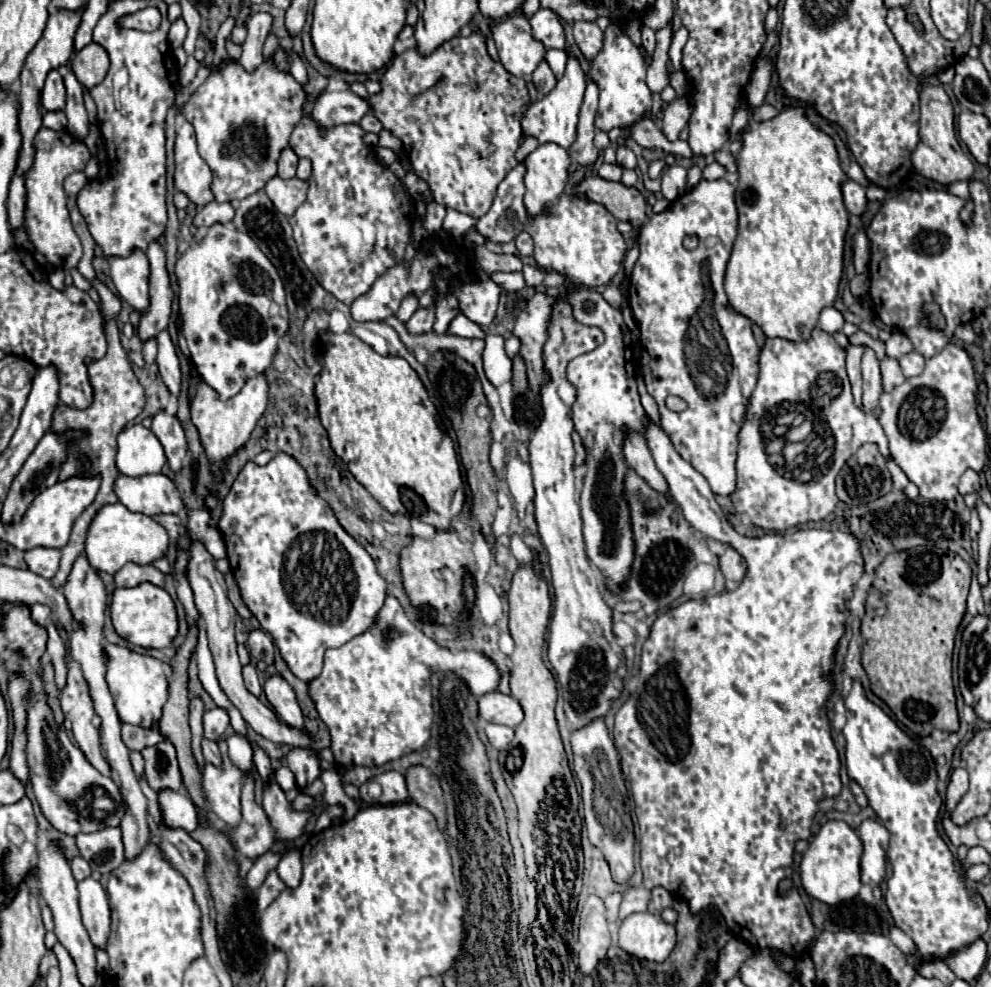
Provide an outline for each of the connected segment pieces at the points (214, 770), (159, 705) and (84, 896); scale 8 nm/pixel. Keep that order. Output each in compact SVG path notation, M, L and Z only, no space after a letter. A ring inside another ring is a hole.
M219 739L221 751L221 765L207 763L203 769L203 791L211 811L225 821L227 825L235 827L241 819L241 787L243 787L243 773L233 767L231 759L227 757L227 743Z
M105 643L103 645L107 653L107 685L109 691L115 699L115 709L119 713L119 719L129 725L139 725L139 727L155 727L161 719L163 705L169 699L169 689L167 689L167 675L165 675L165 663L137 653L129 647L119 647Z
M93 877L83 879L77 887L79 887L79 907L81 907L83 925L87 927L93 945L105 947L111 923L107 891Z

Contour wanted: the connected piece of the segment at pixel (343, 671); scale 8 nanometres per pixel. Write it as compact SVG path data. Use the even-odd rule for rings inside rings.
M387 597L381 613L367 633L351 639L339 649L329 649L325 653L325 665L321 675L309 683L311 697L319 711L319 717L331 731L331 749L337 763L343 765L385 765L393 759L401 759L413 751L423 749L429 741L433 723L433 704L430 673L457 673L459 678L467 681L475 697L483 697L491 691L497 691L501 681L501 671L481 651L459 651L451 653L449 649L439 647L433 639L425 637L403 613L395 597Z

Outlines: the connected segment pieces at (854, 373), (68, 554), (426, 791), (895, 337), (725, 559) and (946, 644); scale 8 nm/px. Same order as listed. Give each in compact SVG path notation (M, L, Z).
M853 345L846 348L846 371L853 387L855 403L861 407L861 357L865 353L865 345Z
M75 173L75 175L69 175L65 179L65 195L67 195L67 209L71 213L71 221L73 221L73 229L77 233L77 237L81 239L81 245L83 245L83 259L79 261L79 273L91 283L91 287L99 293L99 309L105 317L105 335L107 335L107 343L109 343L109 349L107 349L107 355L99 361L93 361L89 365L89 375L91 375L91 385L95 387L95 403L89 407L89 409L73 409L66 405L59 404L53 413L53 427L51 431L67 431L67 429L75 429L75 431L83 431L85 435L83 437L77 437L73 439L73 443L69 443L69 449L67 449L67 459L61 463L61 473L59 473L59 481L67 481L71 477L93 477L93 475L99 475L101 477L101 487L99 487L99 493L97 493L97 499L79 515L79 519L75 521L73 525L73 531L71 531L71 539L69 543L61 549L61 567L59 567L59 573L55 575L55 579L51 579L51 583L61 589L65 583L67 583L67 577L73 569L73 563L75 559L83 553L83 543L85 543L85 533L87 533L87 527L91 523L91 519L95 517L95 513L107 505L107 503L117 503L117 497L113 493L113 483L115 479L119 477L119 471L115 467L115 455L117 455L117 435L119 431L129 423L133 421L145 407L145 393L143 393L143 387L139 385L135 373L133 373L133 367L123 351L123 345L119 341L119 327L117 327L117 319L119 319L119 313L121 313L121 301L119 297L107 287L103 285L99 279L97 279L97 273L93 269L93 249L95 249L95 241L87 229L87 223L85 219L81 217L79 209L77 209L77 193L85 187L87 183L87 177L85 173Z
M411 767L405 777L407 777L407 789L411 801L415 801L419 807L425 807L429 813L433 813L437 823L443 827L445 803L443 803L443 791L439 787L439 781L425 767Z
M893 333L891 339L885 343L887 345L887 357L895 357L895 359L901 359L903 355L907 355L909 351L913 351L913 345L911 341L903 335L903 333Z
M727 547L725 553L719 557L719 567L721 567L725 579L735 581L735 583L739 583L743 579L745 569L747 569L745 563L743 563L743 557L731 547Z
M913 547L911 551L899 551L895 555L887 555L887 559L877 569L877 579L873 581L873 587L867 595L865 617L861 621L861 635L865 639L865 643L863 643L863 669L867 671L867 677L871 681L871 691L881 701L885 701L889 705L889 709L895 713L895 717L907 729L911 729L919 737L931 735L933 729L941 729L941 731L949 731L949 733L959 729L959 715L957 715L957 707L955 707L955 691L953 691L953 681L951 681L951 657L953 657L955 635L957 635L957 629L959 629L963 615L965 615L965 601L967 601L967 593L969 593L969 583L971 583L971 567L959 555L955 555L947 549L937 549L937 547Z

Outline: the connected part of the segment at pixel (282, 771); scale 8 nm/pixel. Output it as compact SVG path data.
M285 765L275 771L275 779L277 779L277 783L283 787L283 791L289 791L289 789L295 787L295 775L293 775L291 769L285 767Z

